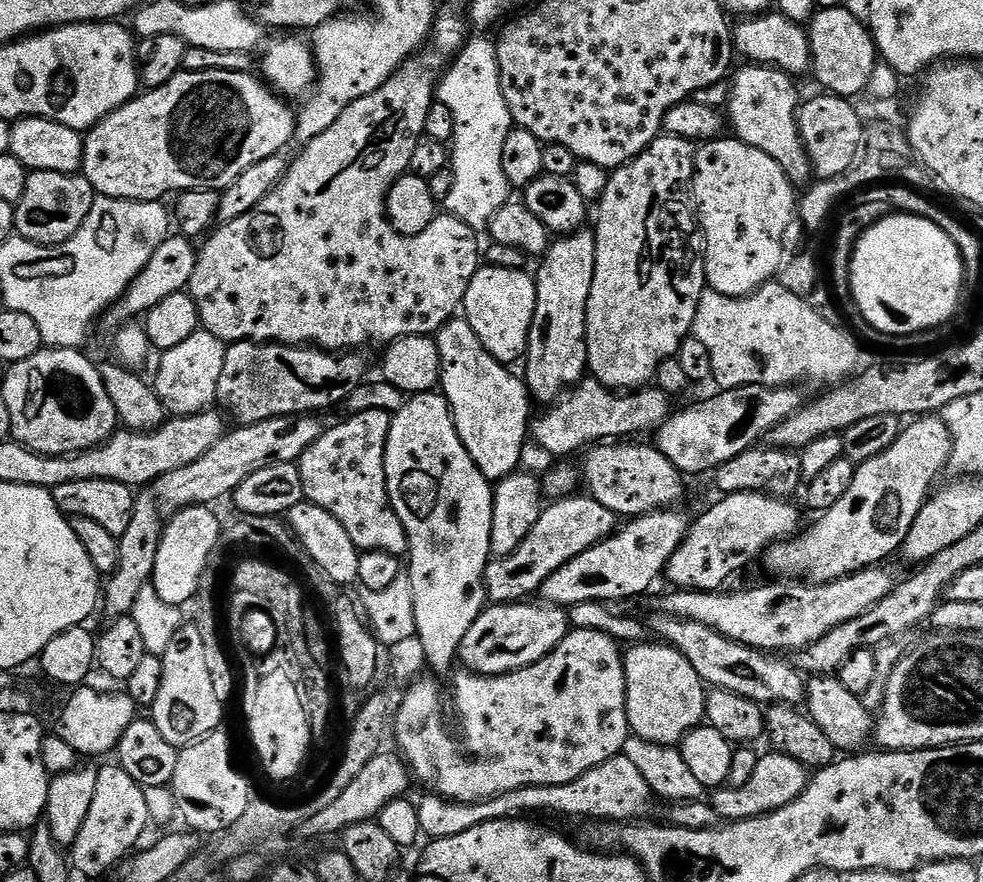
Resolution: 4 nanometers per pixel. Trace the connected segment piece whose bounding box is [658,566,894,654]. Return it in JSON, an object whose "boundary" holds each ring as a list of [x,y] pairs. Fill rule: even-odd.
{"boundary":[[[884,566],[862,568],[828,584],[776,583],[780,584],[764,584],[761,588],[748,588],[745,592],[672,590],[669,596],[661,598],[658,608],[670,616],[702,622],[702,626],[710,626],[734,642],[742,642],[769,654],[788,654],[784,652],[791,653],[810,646],[830,630],[866,614],[866,610],[878,606],[882,598],[890,595],[894,587],[894,579]]]}

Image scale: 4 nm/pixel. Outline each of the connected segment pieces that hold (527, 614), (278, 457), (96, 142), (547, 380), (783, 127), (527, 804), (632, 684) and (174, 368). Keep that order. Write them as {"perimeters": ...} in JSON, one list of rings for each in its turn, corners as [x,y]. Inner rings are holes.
{"perimeters":[[[[535,602],[492,604],[470,626],[460,643],[459,663],[478,676],[501,676],[546,658],[570,631],[568,613],[557,604]]],[[[316,414],[299,416],[279,416],[266,418],[266,422],[241,424],[225,431],[224,437],[198,462],[190,462],[190,466],[181,466],[178,470],[170,470],[170,474],[162,474],[153,484],[146,484],[135,493],[136,505],[130,518],[130,527],[122,534],[120,541],[120,557],[118,566],[107,577],[102,588],[102,612],[108,615],[109,621],[120,616],[131,616],[134,602],[142,588],[150,584],[154,574],[154,558],[158,554],[160,539],[164,533],[164,525],[169,519],[184,508],[199,508],[215,505],[215,500],[227,501],[250,474],[257,470],[266,470],[271,464],[296,464],[300,455],[318,442],[325,430],[325,421],[319,420]]],[[[181,70],[177,76],[170,78],[166,86],[145,91],[135,98],[123,104],[118,110],[114,110],[106,117],[100,120],[92,128],[88,129],[84,136],[84,163],[82,165],[82,175],[90,182],[90,186],[96,191],[97,197],[109,196],[115,200],[133,200],[134,202],[150,202],[151,200],[160,202],[173,194],[189,192],[190,190],[210,190],[211,192],[221,193],[228,188],[254,162],[262,162],[262,158],[281,155],[284,147],[293,143],[296,135],[296,117],[295,111],[291,112],[287,108],[285,101],[277,93],[273,92],[271,87],[263,79],[252,77],[251,71],[247,72],[227,72],[226,70],[206,70],[205,72],[186,72]]],[[[592,230],[569,232],[553,239],[547,252],[539,261],[540,269],[534,272],[536,281],[536,305],[534,318],[530,322],[528,351],[523,361],[522,379],[528,385],[533,401],[547,406],[557,400],[562,393],[576,387],[585,379],[588,366],[588,347],[586,346],[586,306],[590,298],[590,286],[594,286],[594,262],[596,261],[596,234]]],[[[749,63],[748,68],[737,67],[730,80],[730,91],[726,105],[726,120],[732,123],[735,139],[770,154],[782,166],[786,178],[793,186],[804,186],[813,179],[812,163],[806,146],[800,137],[796,117],[802,96],[796,93],[797,81],[777,68],[766,68],[762,64]]],[[[623,754],[610,758],[606,762],[602,762],[602,766],[594,766],[594,770],[586,770],[586,774],[582,774],[582,778],[574,778],[574,782],[566,782],[562,786],[534,786],[533,788],[519,788],[513,792],[507,792],[504,796],[495,796],[489,800],[479,800],[476,804],[459,804],[457,800],[446,800],[443,796],[439,794],[431,794],[424,801],[419,801],[416,804],[416,809],[418,810],[418,822],[420,823],[420,831],[425,837],[435,838],[441,840],[442,838],[450,838],[454,834],[462,834],[466,830],[470,830],[474,826],[479,824],[485,824],[491,820],[503,820],[505,818],[515,817],[517,814],[528,814],[524,812],[553,812],[556,816],[589,816],[592,820],[600,820],[596,822],[636,822],[641,819],[640,816],[648,808],[648,803],[654,800],[650,786],[646,786],[646,778],[642,778],[642,774],[639,773],[638,769],[635,768],[634,762],[630,762],[630,758],[626,758]]],[[[663,642],[633,644],[623,653],[626,678],[626,714],[631,735],[658,746],[678,746],[695,728],[705,723],[704,707],[708,701],[706,685],[698,678],[698,670],[682,658],[677,648]]],[[[203,330],[190,334],[179,346],[170,346],[170,350],[159,353],[154,387],[169,417],[207,412],[217,403],[218,378],[222,376],[227,353],[224,341]]]]}

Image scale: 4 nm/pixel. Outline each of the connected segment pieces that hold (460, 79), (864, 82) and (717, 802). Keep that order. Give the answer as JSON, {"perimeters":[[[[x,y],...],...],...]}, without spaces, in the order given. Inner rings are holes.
{"perimeters":[[[[476,34],[465,43],[464,47],[460,49],[460,53],[454,57],[449,63],[448,67],[444,69],[440,83],[436,86],[435,99],[441,104],[445,104],[450,110],[450,114],[454,114],[454,134],[450,141],[450,160],[453,165],[460,164],[460,168],[454,171],[454,186],[450,186],[450,194],[446,194],[446,198],[442,202],[442,208],[449,213],[447,214],[451,219],[458,222],[466,222],[466,226],[477,230],[487,229],[488,224],[494,218],[494,214],[498,214],[498,210],[502,210],[502,206],[509,203],[510,185],[506,178],[506,170],[502,170],[502,146],[506,146],[506,134],[510,134],[513,130],[512,115],[510,114],[510,106],[506,106],[506,98],[502,95],[502,80],[500,78],[500,71],[498,70],[498,54],[496,53],[496,40],[490,38],[487,40],[487,35]]],[[[847,6],[821,8],[812,17],[806,35],[810,49],[810,68],[813,73],[816,71],[816,80],[824,87],[821,89],[833,96],[845,98],[856,98],[860,91],[863,93],[867,89],[870,74],[874,74],[874,66],[878,62],[878,53],[865,21],[850,14]]],[[[775,750],[769,753],[769,756],[764,754],[759,757],[754,774],[750,775],[746,786],[741,789],[724,786],[711,793],[710,803],[721,821],[749,820],[755,816],[764,816],[767,812],[794,802],[794,798],[804,793],[810,779],[809,769],[785,753]]]]}

